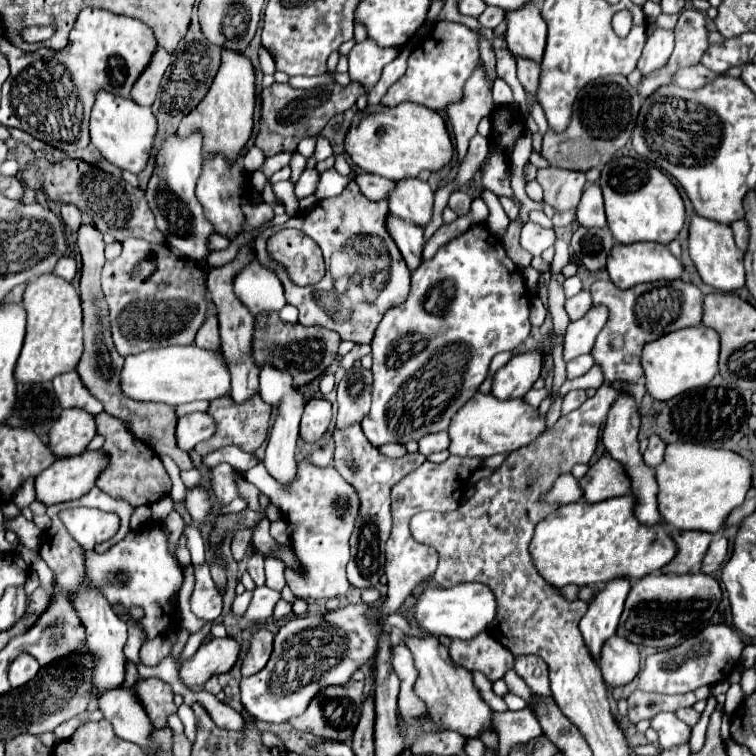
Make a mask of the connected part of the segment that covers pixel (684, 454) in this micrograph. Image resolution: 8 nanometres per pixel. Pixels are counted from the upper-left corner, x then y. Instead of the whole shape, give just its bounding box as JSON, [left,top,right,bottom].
[657,442,751,532]

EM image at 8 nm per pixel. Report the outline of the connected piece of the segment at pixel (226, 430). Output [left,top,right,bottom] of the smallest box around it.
[195,396,271,456]

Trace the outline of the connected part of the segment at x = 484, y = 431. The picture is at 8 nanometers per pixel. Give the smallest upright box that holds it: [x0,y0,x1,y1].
[447,392,547,458]

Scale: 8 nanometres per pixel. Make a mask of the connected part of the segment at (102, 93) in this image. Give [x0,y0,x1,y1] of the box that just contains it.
[89,90,157,174]

